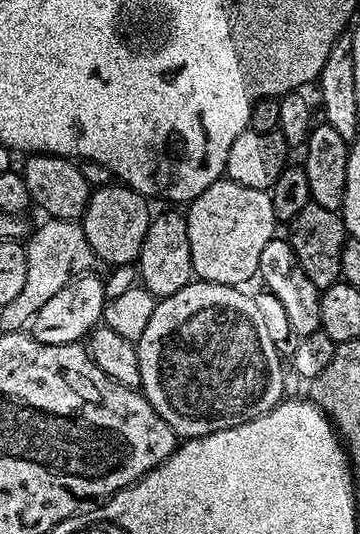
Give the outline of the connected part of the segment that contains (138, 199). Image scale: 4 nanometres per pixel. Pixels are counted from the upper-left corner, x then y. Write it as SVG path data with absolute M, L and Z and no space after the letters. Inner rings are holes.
M121 183L100 185L91 192L90 202L80 224L99 262L102 260L110 265L130 266L137 262L152 216L152 209L146 205L149 205L147 198Z

